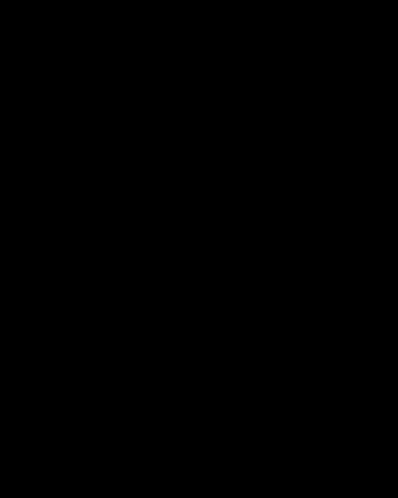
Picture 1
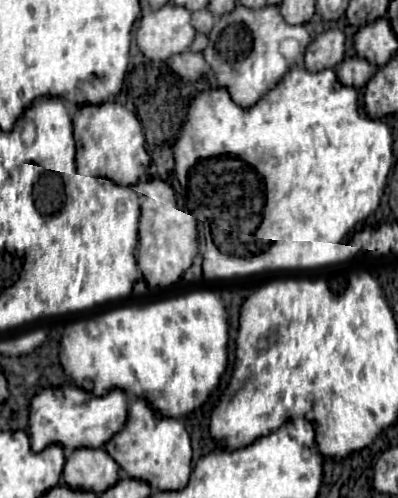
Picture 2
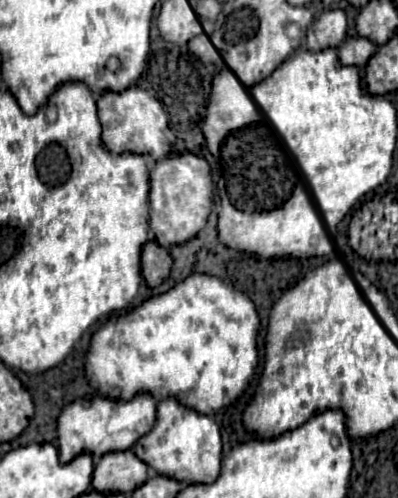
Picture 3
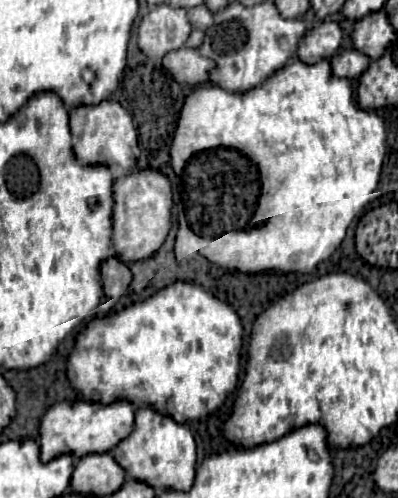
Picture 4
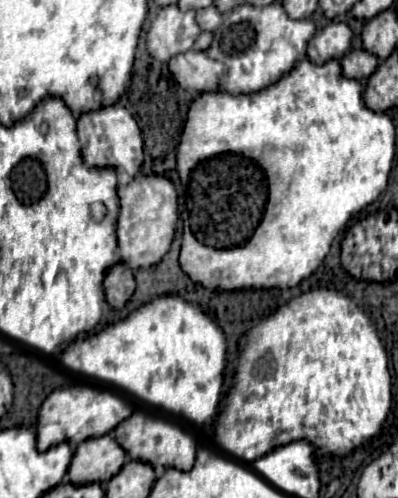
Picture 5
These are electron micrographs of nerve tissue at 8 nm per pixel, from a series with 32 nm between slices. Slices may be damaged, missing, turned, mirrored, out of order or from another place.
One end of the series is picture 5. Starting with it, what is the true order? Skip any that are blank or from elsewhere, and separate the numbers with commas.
5, 4, 3, 2

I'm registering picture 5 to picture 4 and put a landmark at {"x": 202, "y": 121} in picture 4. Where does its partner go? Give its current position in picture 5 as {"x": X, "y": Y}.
{"x": 208, "y": 126}

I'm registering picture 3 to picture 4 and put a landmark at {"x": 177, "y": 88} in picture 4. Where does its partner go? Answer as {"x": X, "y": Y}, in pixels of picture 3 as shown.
{"x": 202, "y": 72}

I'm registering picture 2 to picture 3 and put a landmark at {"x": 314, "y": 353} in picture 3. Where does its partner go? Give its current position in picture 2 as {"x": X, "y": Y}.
{"x": 287, "y": 356}

